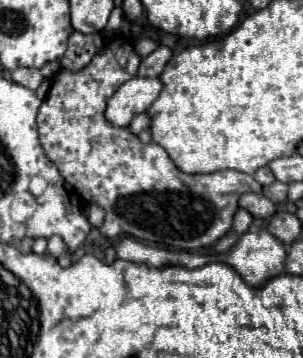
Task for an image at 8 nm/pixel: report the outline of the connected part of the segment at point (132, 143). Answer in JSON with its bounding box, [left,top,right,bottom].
[38,39,262,251]

